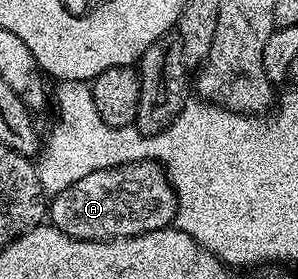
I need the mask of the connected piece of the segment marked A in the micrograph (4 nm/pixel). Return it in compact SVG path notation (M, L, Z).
M136 161L130 165L116 165L114 169L91 171L56 194L47 205L47 217L51 224L77 241L114 241L117 237L134 237L147 231L168 229L174 224L176 216L177 196L173 184L155 161Z

